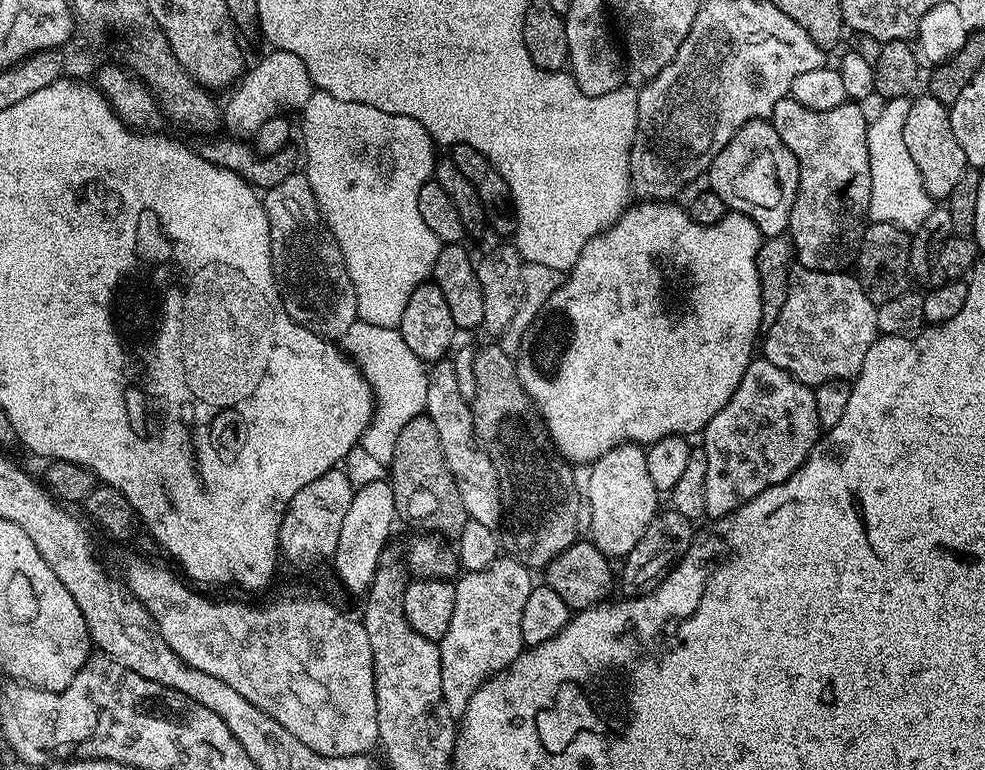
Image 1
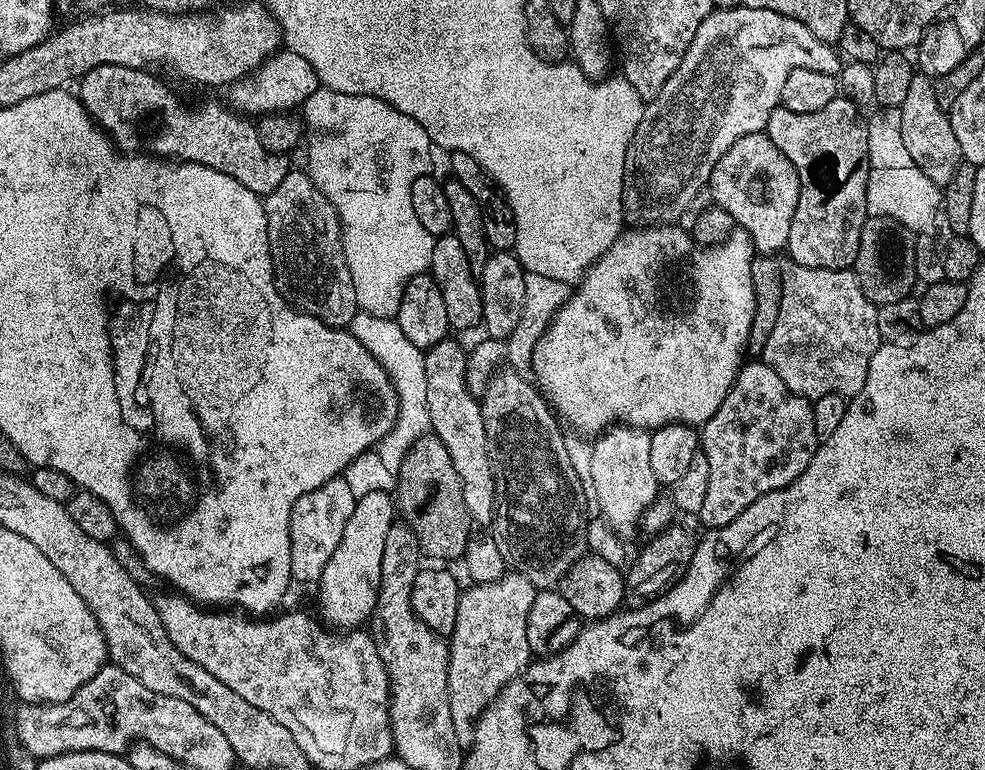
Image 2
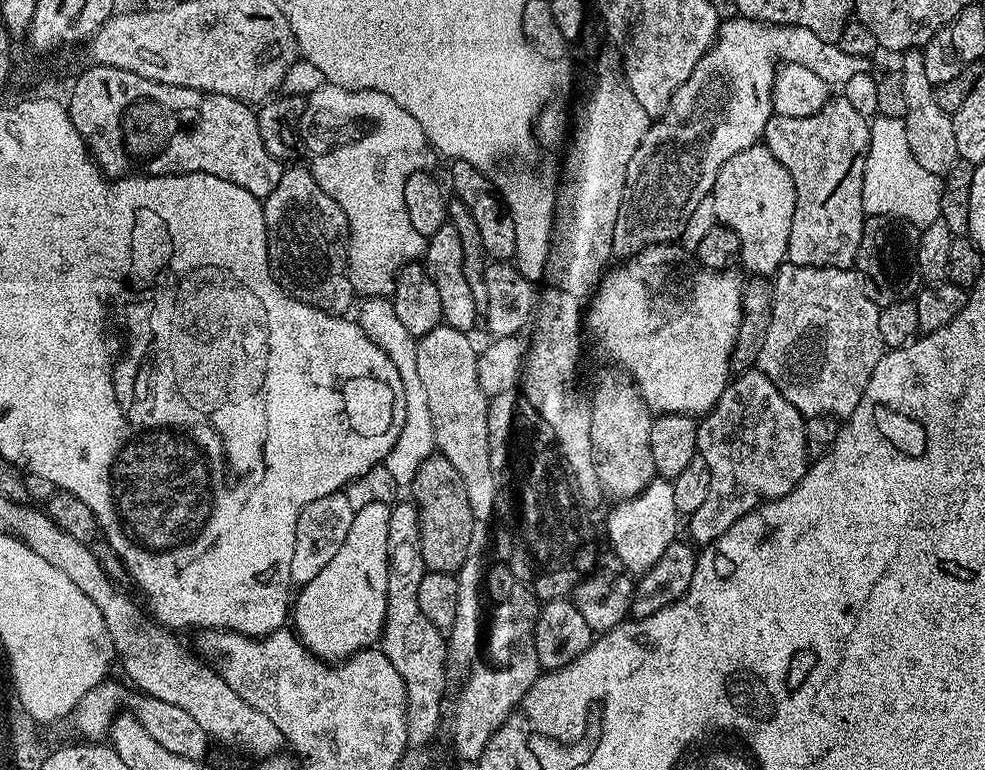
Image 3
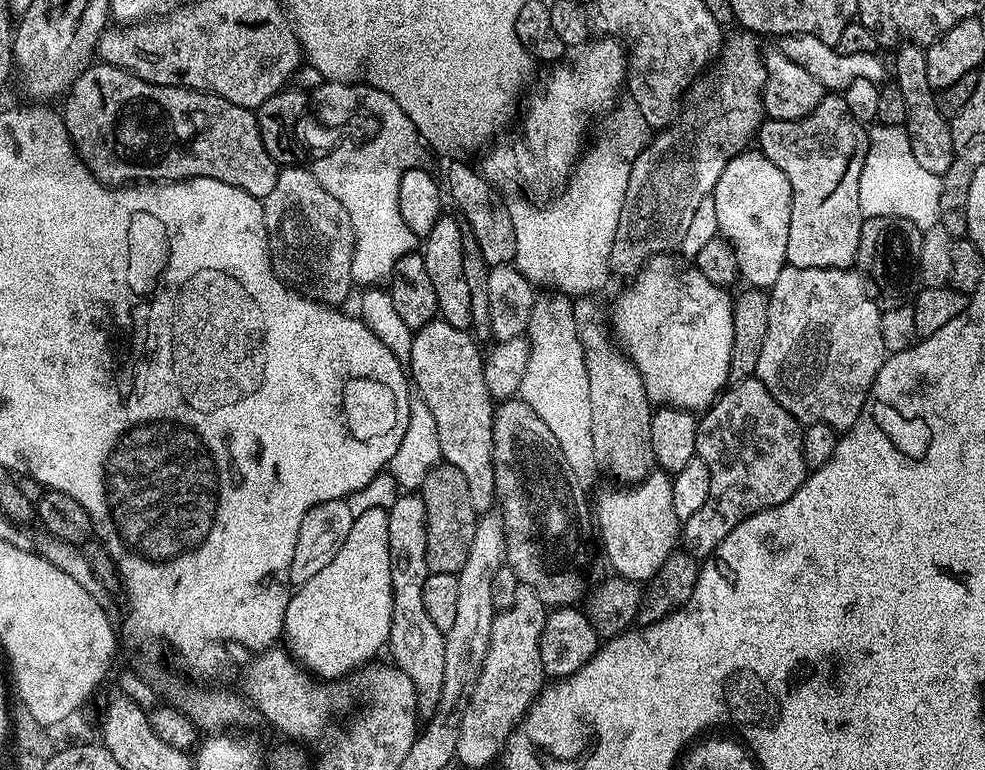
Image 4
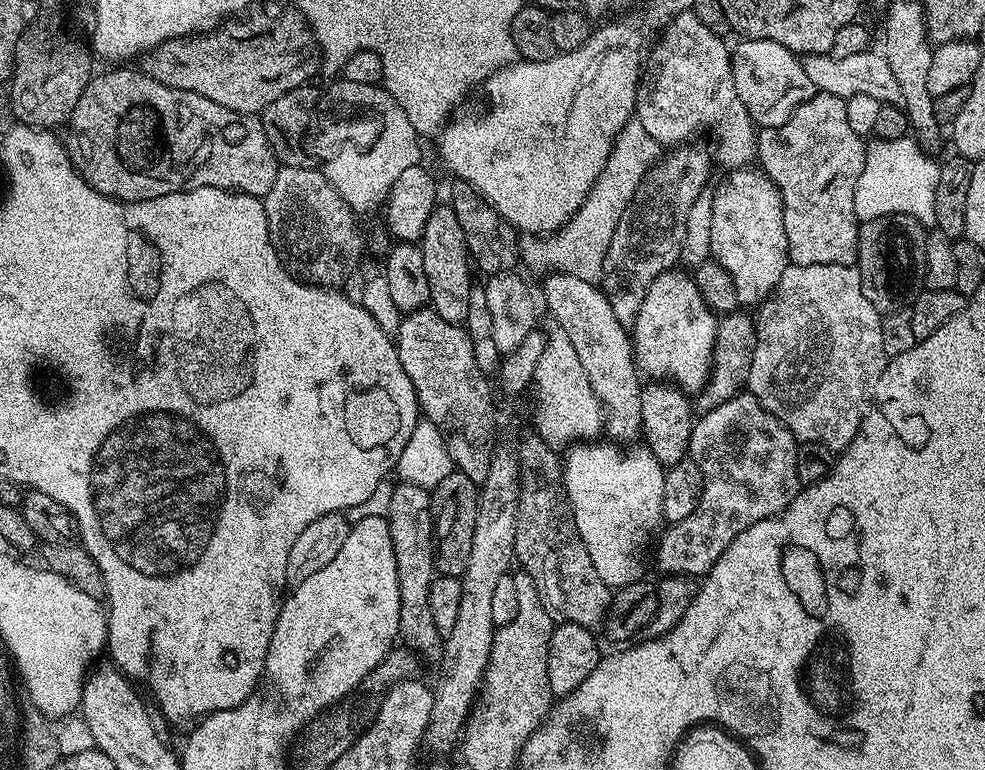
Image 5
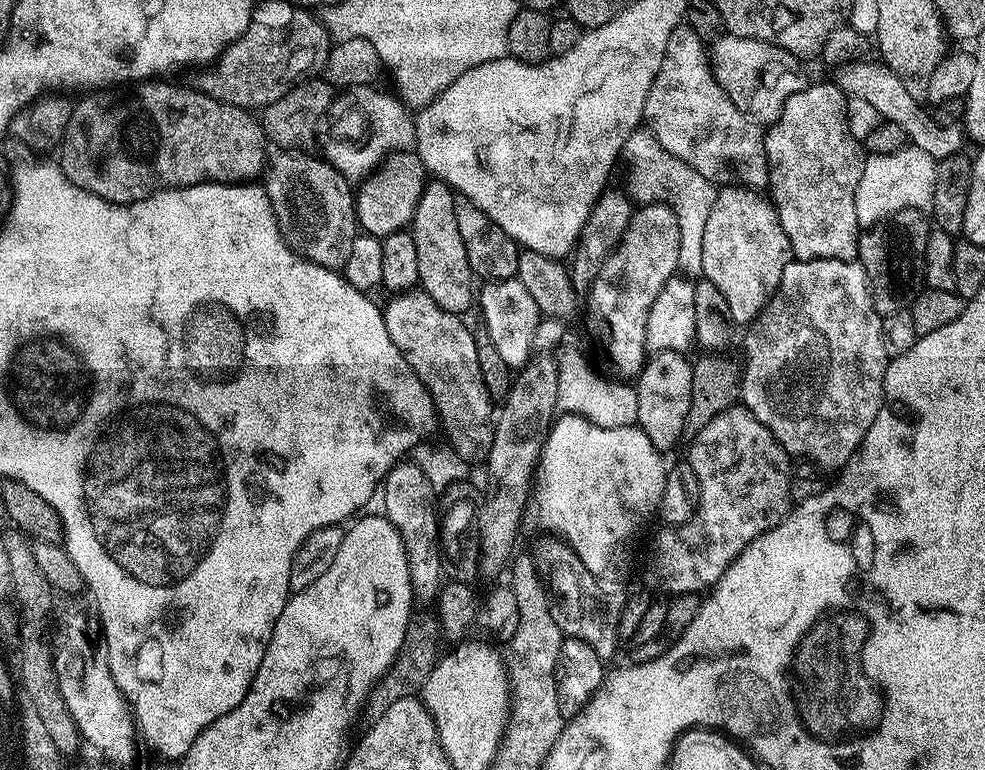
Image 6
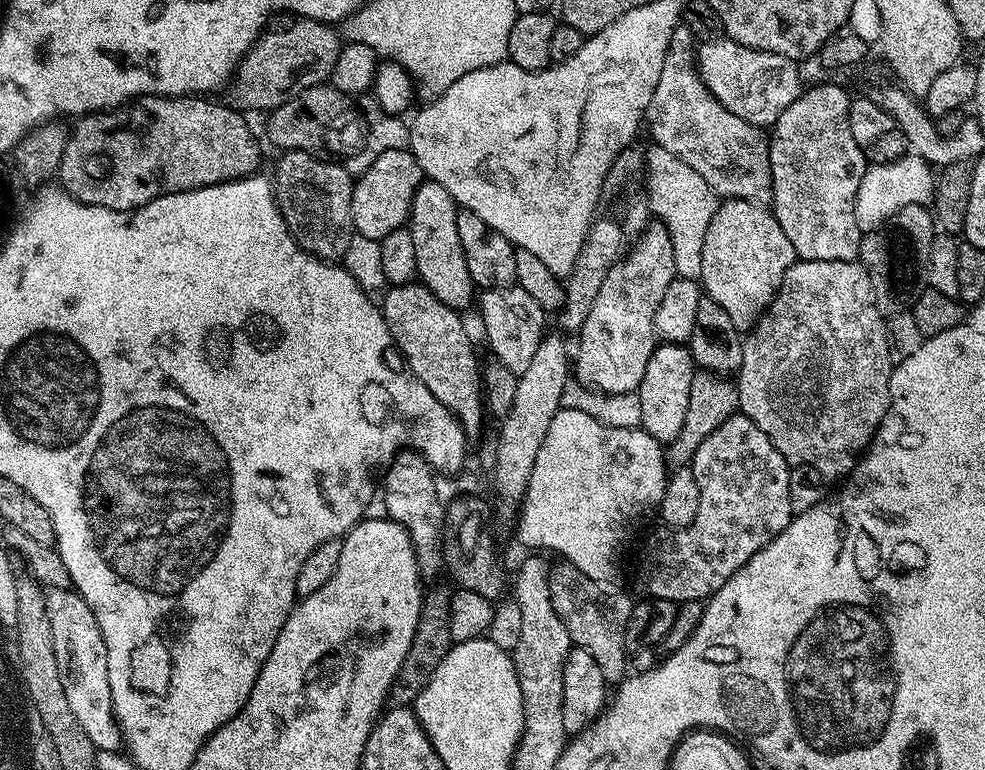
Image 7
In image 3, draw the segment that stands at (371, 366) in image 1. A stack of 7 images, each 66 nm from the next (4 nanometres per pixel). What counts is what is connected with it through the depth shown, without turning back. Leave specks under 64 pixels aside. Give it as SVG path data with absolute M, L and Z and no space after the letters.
M365 297L356 314L357 324L368 338L380 349L387 352L387 356L398 369L402 378L402 386L406 394L406 422L403 424L402 434L395 442L390 452L382 462L388 473L394 478L400 488L409 487L425 458L433 455L436 439L434 438L433 419L430 408L426 405L425 392L422 390L422 381L419 379L417 360L417 337L407 330L399 321L391 299L387 297Z

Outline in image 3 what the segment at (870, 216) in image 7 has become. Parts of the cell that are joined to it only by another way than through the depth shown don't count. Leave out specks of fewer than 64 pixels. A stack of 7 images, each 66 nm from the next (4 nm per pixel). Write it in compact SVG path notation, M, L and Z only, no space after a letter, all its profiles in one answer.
M877 115L870 127L872 133L862 182L865 213L868 216L893 216L909 220L923 230L930 222L940 219L941 177L930 174L930 170L925 170L918 158L910 154L910 142L906 142L903 120Z

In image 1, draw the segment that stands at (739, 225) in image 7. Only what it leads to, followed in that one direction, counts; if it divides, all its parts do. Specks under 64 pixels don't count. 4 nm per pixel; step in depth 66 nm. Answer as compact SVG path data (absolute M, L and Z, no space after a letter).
M767 120L746 122L726 142L706 173L707 187L734 212L741 212L758 226L761 237L783 236L788 231L790 210L798 194L798 162L778 138L778 130Z

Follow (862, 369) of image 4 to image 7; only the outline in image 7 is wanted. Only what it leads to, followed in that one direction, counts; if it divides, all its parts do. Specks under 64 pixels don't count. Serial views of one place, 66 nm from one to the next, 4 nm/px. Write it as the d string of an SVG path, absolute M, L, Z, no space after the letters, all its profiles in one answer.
M797 259L796 263L790 266L790 270L786 270L786 274L782 278L782 286L776 291L776 297L772 299L768 309L760 315L760 319L743 337L742 362L738 373L739 411L750 417L754 426L758 426L758 430L762 430L762 434L766 434L766 438L770 438L770 442L778 450L778 454L782 454L782 458L786 458L789 465L804 465L813 468L816 475L825 481L836 479L839 481L841 478L847 477L848 473L856 467L856 461L860 459L864 449L871 442L872 435L879 430L884 416L888 413L888 387L893 367L894 361L886 350L884 320L876 308L872 297L870 278L866 274L864 265L856 260L818 262L817 260Z

